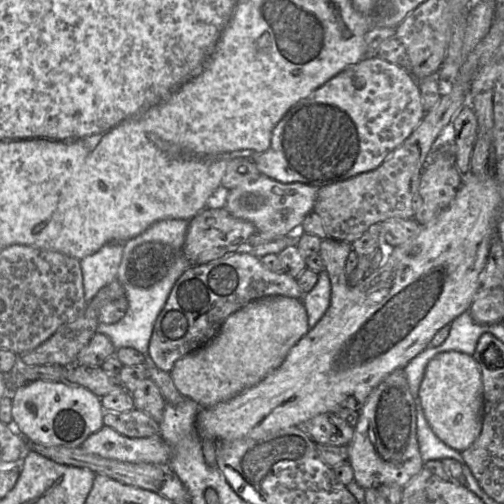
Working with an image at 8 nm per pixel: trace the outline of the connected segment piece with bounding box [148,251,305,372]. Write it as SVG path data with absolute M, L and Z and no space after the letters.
M236 251L212 262L191 266L175 282L155 321L149 342L149 355L157 368L170 372L177 360L211 341L231 314L253 300L273 295L303 299L305 294L300 290L297 278L284 271L276 273L269 270L260 258L250 252Z

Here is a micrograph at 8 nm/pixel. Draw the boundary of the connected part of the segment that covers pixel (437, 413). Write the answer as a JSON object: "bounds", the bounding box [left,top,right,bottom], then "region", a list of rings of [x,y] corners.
{"bounds":[418,351,484,452],"region":[[[459,351],[437,354],[425,369],[418,396],[427,422],[446,445],[462,452],[476,441],[483,424],[484,397],[482,375],[474,356]]]}

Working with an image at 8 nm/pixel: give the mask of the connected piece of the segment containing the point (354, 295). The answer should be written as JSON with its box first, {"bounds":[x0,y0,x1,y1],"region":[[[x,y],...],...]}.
{"bounds":[196,171,502,440],"region":[[[470,171],[462,175],[461,185],[453,201],[428,225],[422,226],[419,233],[409,241],[387,250],[384,263],[367,276],[357,285],[351,286],[345,273],[347,257],[352,250],[349,242],[326,237],[321,242],[320,256],[322,257],[325,270],[331,281],[331,301],[326,313],[311,327],[308,332],[289,350],[282,364],[269,373],[258,384],[244,390],[229,400],[220,402],[214,406],[201,408],[196,417],[196,428],[201,439],[210,438],[218,440],[236,440],[242,438],[263,438],[283,429],[303,425],[316,415],[322,413],[337,413],[342,408],[360,411],[368,396],[389,374],[404,367],[419,353],[430,346],[435,334],[444,326],[462,313],[468,311],[477,293],[480,276],[486,265],[489,249],[493,238],[497,235],[498,212],[502,203],[499,185],[493,175],[477,177]]]}

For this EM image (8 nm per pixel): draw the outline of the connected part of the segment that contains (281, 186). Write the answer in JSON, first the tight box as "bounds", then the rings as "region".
{"bounds":[224,175,319,240],"region":[[[261,175],[257,180],[228,191],[224,209],[233,217],[252,223],[266,240],[300,230],[305,217],[314,210],[319,188],[304,183],[281,183]]]}

